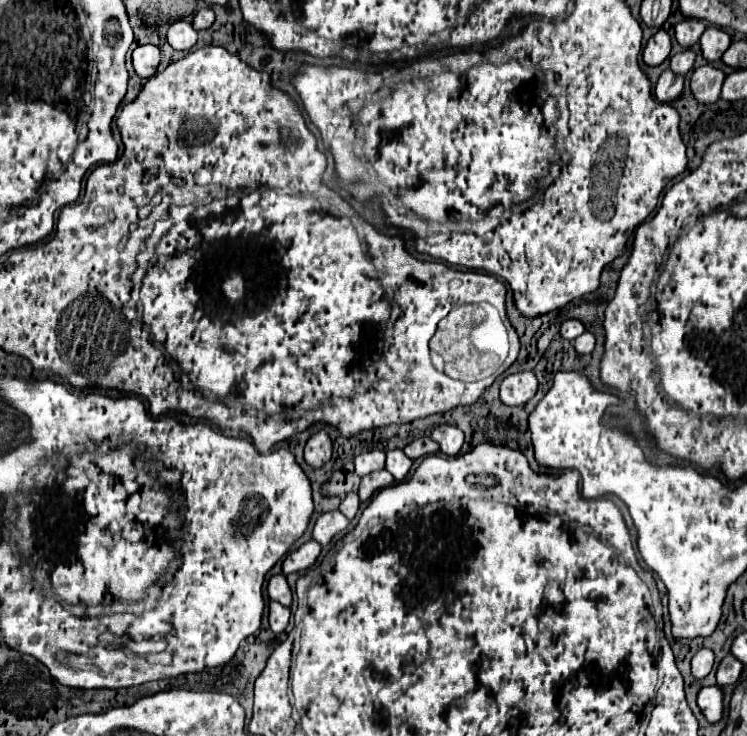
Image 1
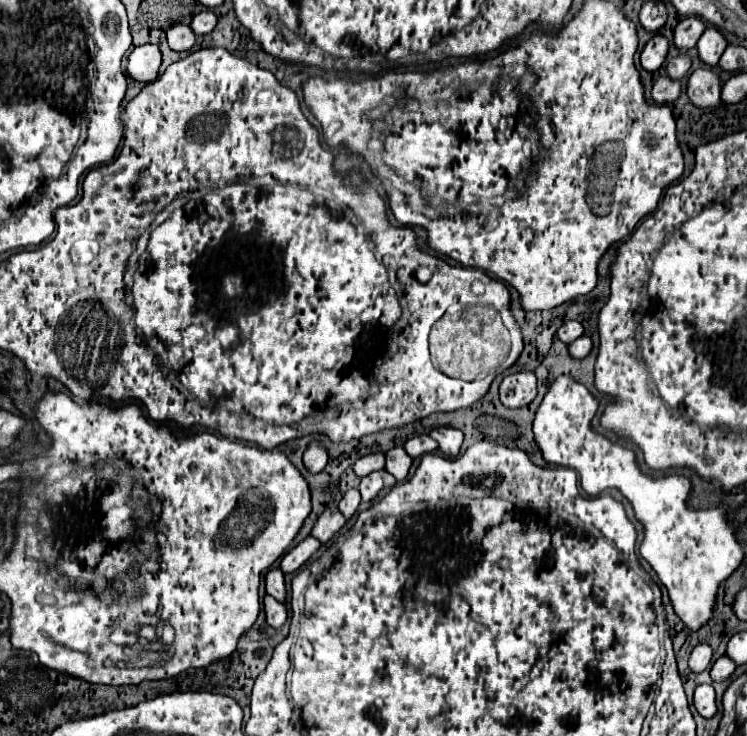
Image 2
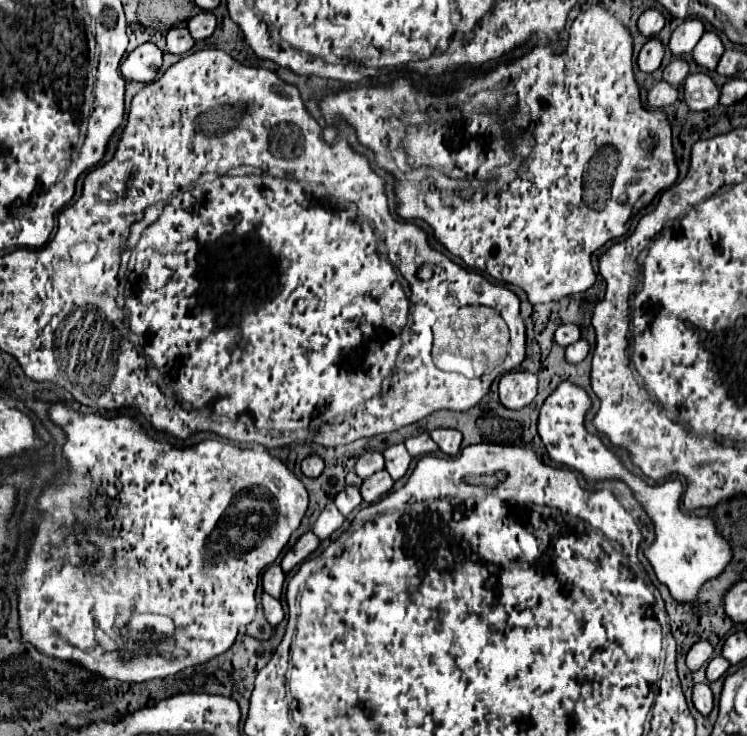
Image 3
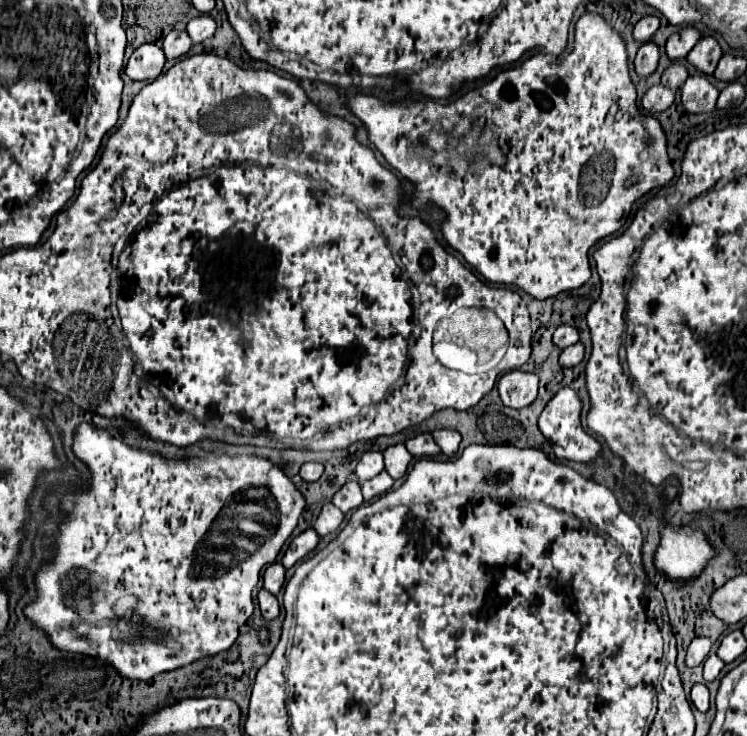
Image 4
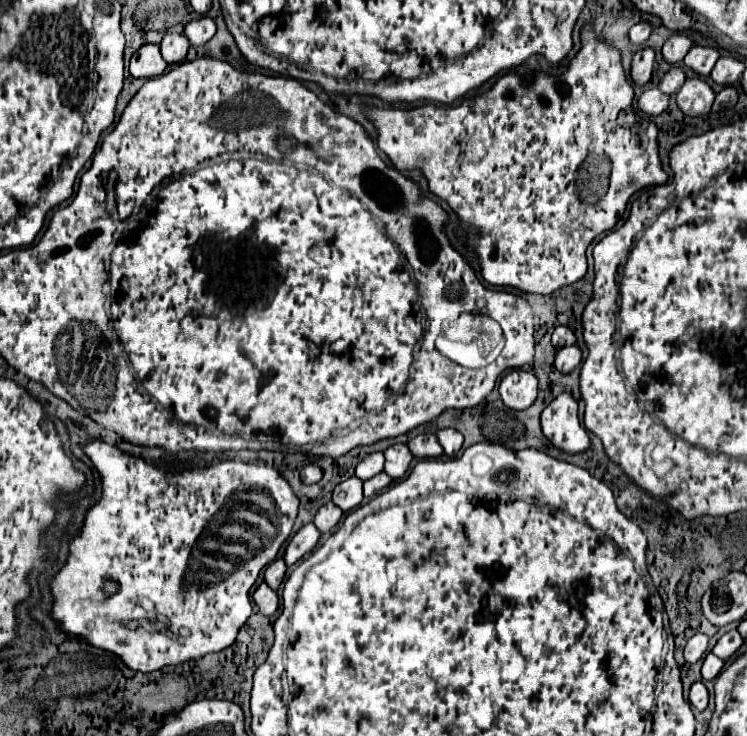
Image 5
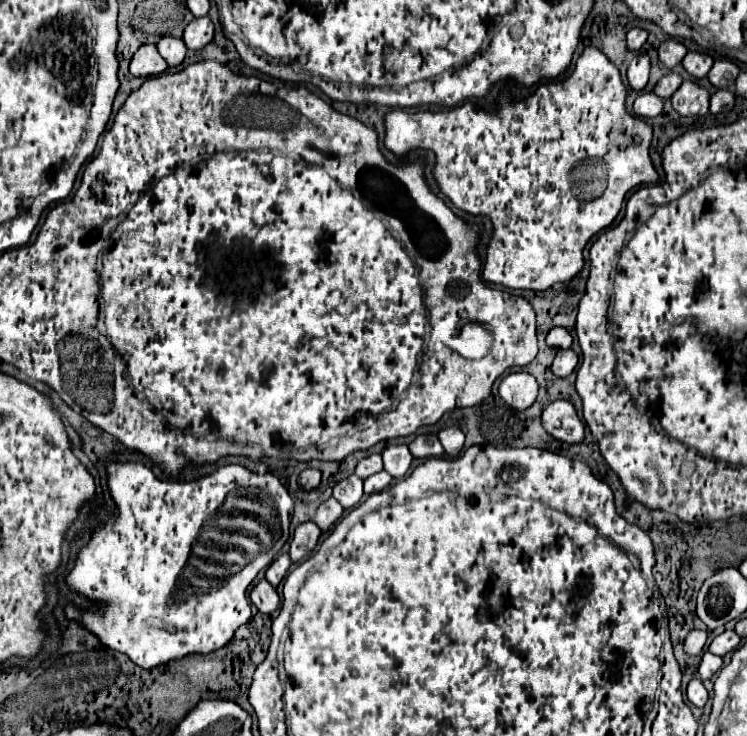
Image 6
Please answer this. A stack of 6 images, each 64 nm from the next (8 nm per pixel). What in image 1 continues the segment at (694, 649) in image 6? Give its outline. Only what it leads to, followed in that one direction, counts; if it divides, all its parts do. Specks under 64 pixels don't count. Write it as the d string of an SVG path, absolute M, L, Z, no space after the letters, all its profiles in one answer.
M700 648L692 658L692 674L694 678L704 678L714 664L714 652L710 648Z

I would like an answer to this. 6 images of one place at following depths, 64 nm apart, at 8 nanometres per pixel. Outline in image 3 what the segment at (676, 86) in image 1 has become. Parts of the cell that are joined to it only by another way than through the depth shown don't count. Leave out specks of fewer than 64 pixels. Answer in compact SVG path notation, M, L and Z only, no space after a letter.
M660 80L650 92L648 92L648 106L650 108L666 108L670 104L674 104L678 98L678 88L676 86L670 86L668 82Z

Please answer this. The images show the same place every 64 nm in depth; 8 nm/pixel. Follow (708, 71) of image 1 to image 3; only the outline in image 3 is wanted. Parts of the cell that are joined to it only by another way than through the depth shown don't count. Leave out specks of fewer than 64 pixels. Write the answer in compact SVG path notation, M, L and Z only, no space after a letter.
M704 72L690 74L684 82L684 100L690 110L710 110L718 104L720 90Z

